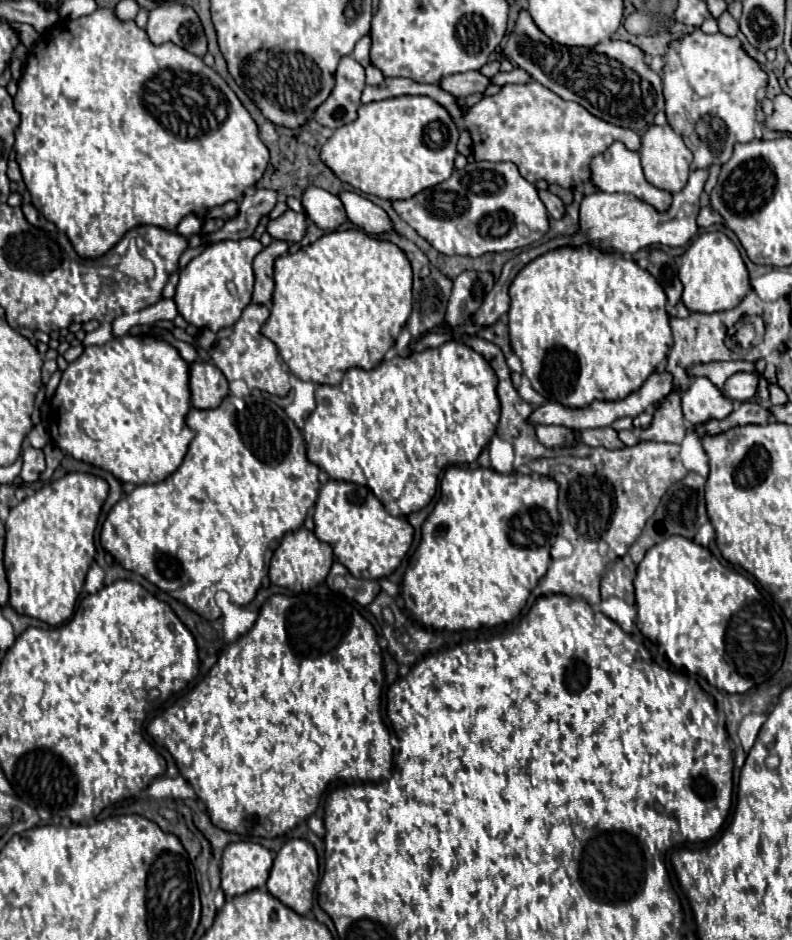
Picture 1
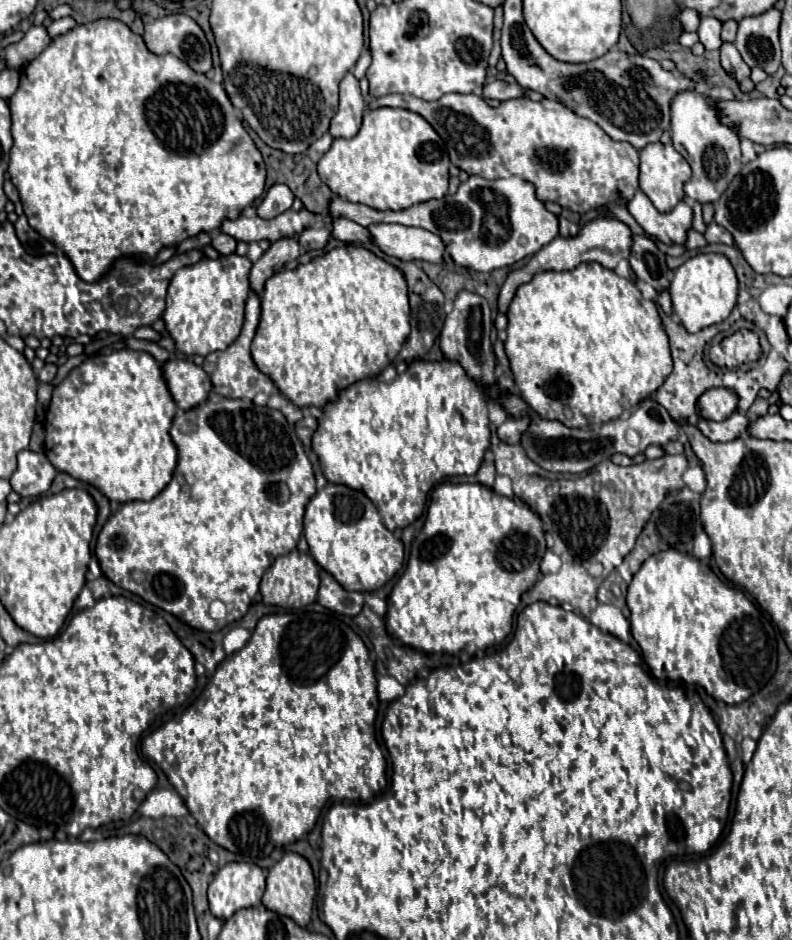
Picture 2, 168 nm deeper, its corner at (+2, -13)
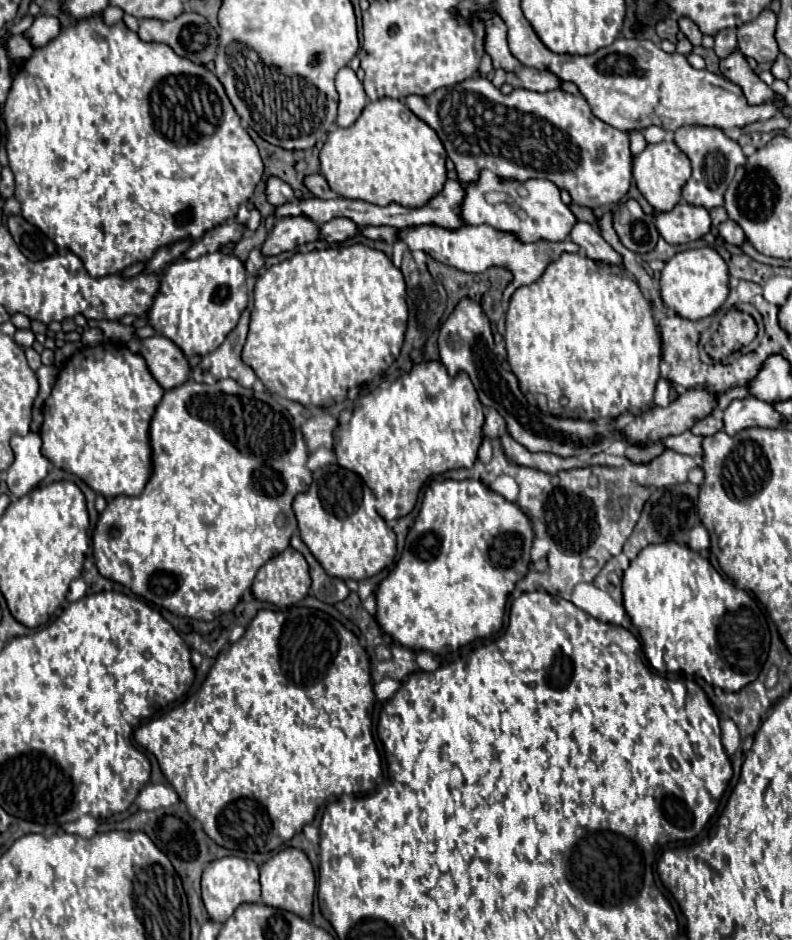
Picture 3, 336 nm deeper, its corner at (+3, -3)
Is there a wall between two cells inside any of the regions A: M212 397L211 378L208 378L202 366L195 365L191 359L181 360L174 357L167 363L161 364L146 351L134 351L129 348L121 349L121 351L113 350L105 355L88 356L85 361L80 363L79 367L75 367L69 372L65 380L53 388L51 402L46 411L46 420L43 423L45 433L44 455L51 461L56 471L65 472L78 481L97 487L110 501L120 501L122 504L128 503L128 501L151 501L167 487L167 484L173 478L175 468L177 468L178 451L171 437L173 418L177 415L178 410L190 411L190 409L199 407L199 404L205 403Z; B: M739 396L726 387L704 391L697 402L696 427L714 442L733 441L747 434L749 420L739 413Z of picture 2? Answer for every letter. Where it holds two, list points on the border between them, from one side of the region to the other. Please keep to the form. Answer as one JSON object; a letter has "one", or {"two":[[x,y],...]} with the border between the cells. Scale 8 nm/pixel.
{"A":{"two":[[162,364],[168,391],[178,409]]},"B":{"two":[[737,410],[719,421],[700,415],[697,416]]}}

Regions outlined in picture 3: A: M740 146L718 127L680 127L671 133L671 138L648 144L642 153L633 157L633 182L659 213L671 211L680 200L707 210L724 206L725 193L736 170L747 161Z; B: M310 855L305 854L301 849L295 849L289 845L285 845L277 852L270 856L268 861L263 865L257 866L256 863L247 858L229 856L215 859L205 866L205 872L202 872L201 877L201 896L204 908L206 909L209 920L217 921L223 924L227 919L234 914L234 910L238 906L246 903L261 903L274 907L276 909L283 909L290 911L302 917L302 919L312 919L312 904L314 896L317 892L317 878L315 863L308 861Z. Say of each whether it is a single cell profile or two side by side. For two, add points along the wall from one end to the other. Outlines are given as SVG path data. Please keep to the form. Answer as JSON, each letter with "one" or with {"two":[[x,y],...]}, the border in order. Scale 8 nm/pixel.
{"A":{"two":[[671,137],[690,164],[690,175],[681,191],[683,199]]},"B":{"two":[[260,866],[258,869],[258,879],[261,901]]}}

